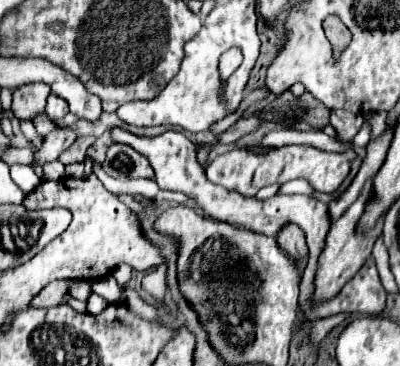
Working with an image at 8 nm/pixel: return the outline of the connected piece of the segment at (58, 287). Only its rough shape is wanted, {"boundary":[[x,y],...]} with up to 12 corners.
{"boundary":[[66,280],[50,284],[32,300],[34,308],[58,306],[68,294]]}

